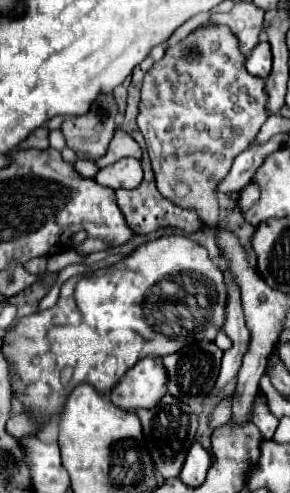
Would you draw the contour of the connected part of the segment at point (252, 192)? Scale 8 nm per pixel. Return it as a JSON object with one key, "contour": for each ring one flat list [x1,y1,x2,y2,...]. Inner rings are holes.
{"contour":[[249,182,247,188,243,188,243,190,239,192,239,202,237,202,237,206,239,206,241,212,247,212,247,210,255,204,255,200,259,200,259,188,257,188,255,182]]}

